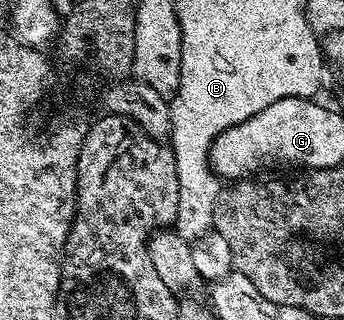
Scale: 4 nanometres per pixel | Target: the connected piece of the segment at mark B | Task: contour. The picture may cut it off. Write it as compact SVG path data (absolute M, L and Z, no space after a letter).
M184 26L180 46L180 86L170 100L172 126L168 143L176 158L176 178L180 178L180 202L176 202L176 218L172 228L191 242L199 240L213 229L214 207L224 187L223 181L210 167L210 147L214 139L224 130L260 114L260 110L272 106L272 102L280 102L280 98L313 97L314 91L322 84L322 64L324 65L323 45L312 42L311 34L306 32L306 48L298 48L296 44L286 40L256 40L248 38L248 34L238 32L234 32L234 38L204 34L208 34L204 32L204 26Z

